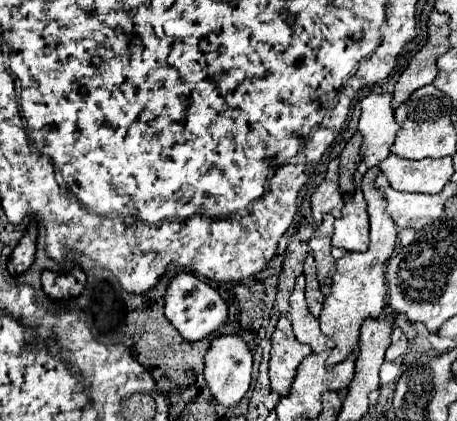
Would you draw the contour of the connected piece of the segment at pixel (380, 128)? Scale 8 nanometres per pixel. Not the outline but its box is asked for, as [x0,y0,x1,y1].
[357,94,399,174]

